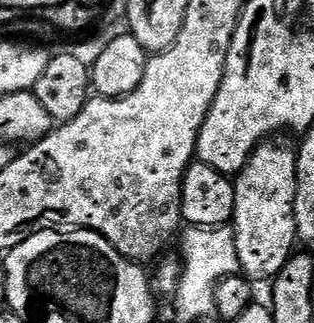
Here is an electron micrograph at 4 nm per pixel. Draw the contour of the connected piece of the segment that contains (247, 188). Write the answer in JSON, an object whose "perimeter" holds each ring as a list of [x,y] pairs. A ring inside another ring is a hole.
{"perimeter":[[[269,139],[259,145],[252,158],[244,164],[235,178],[234,215],[230,222],[236,235],[240,273],[253,283],[271,282],[286,267],[298,245],[296,235],[296,154],[297,150],[288,145],[279,145],[279,140]]]}

